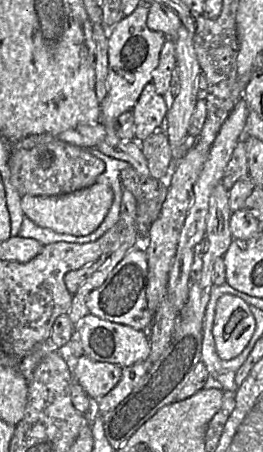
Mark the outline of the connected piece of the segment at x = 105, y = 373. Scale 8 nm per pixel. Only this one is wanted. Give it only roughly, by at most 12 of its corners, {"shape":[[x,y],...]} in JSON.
{"shape":[[85,355],[74,377],[91,399],[99,399],[120,381],[123,368]]}

